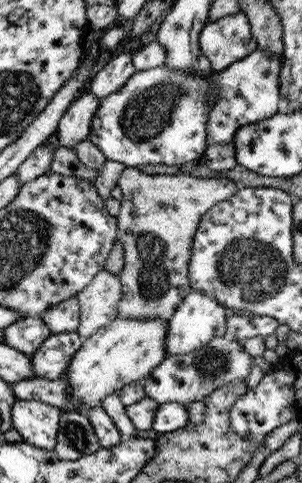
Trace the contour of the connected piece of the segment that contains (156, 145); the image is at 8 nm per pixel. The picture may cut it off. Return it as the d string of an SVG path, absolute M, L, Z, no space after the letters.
M166 65L136 71L121 89L104 97L91 118L91 134L88 140L96 145L106 159L124 163L126 167L140 165L178 165L203 158L207 146L208 109L214 101L210 89L210 77L200 70L180 71Z

